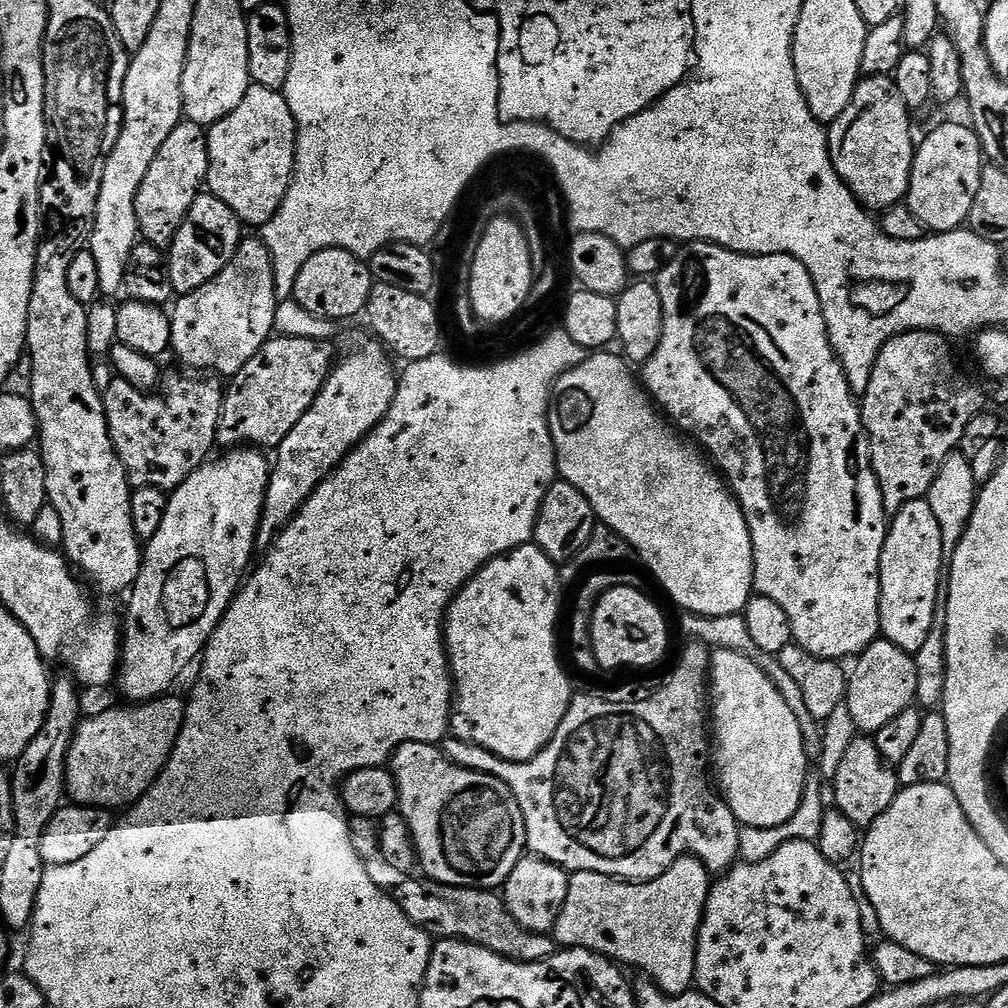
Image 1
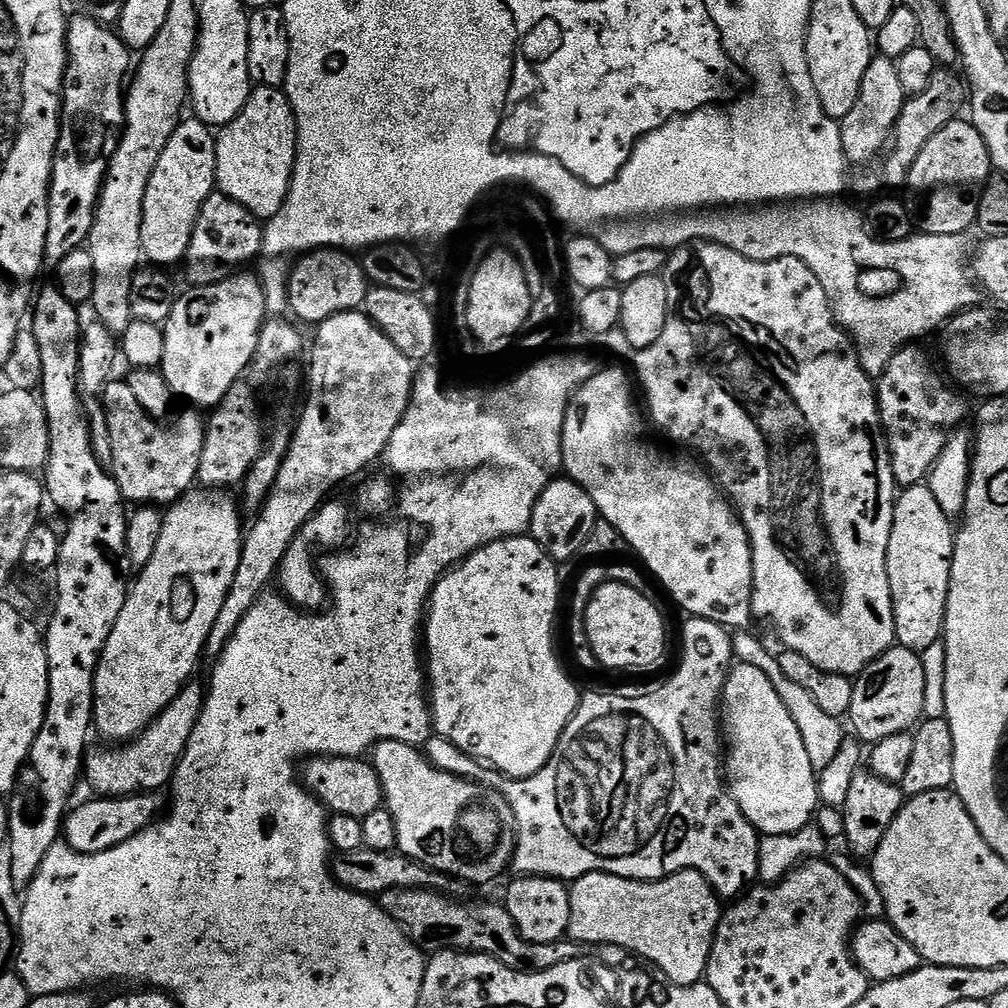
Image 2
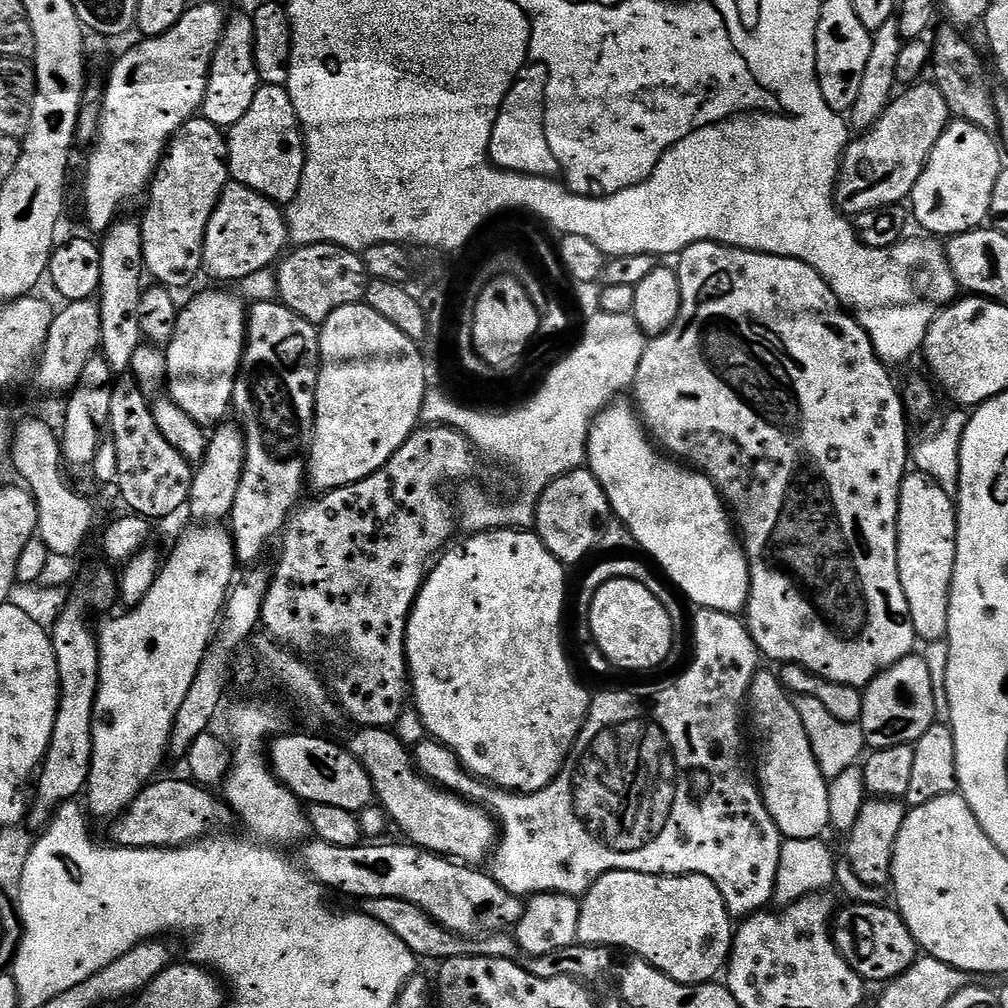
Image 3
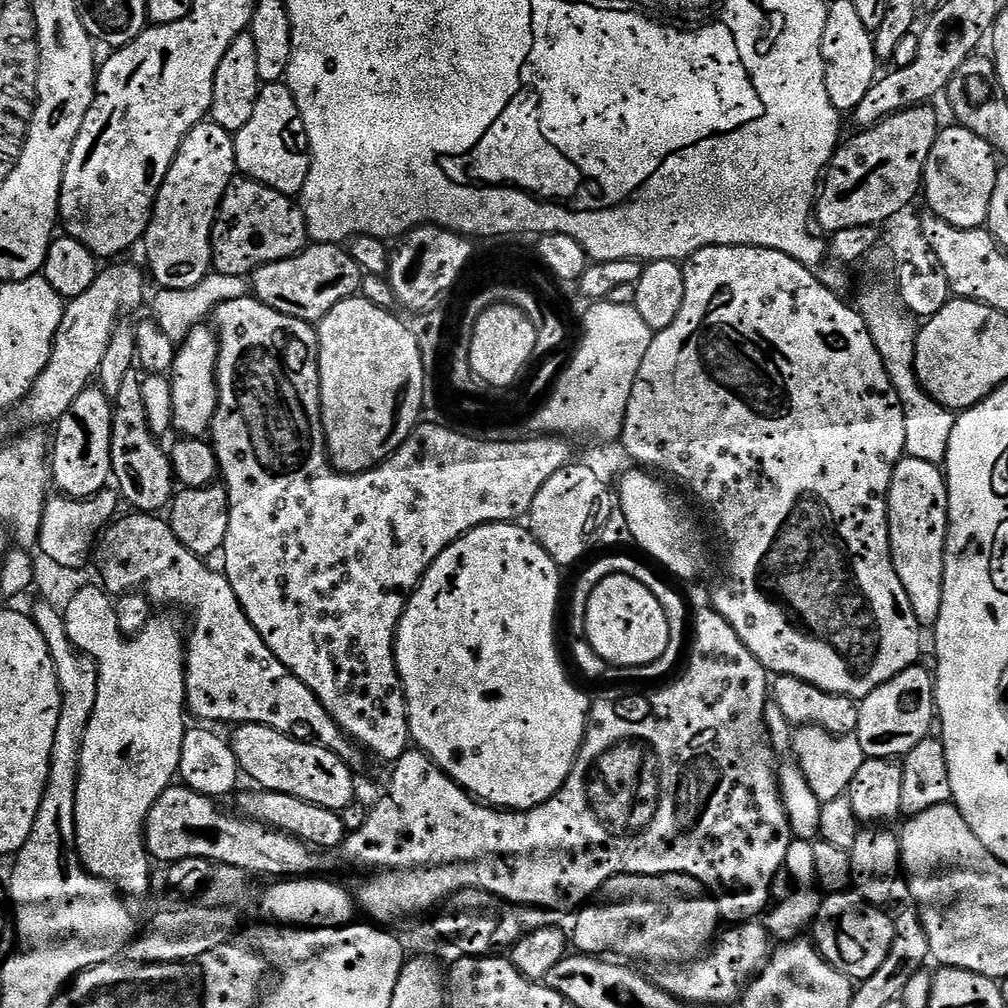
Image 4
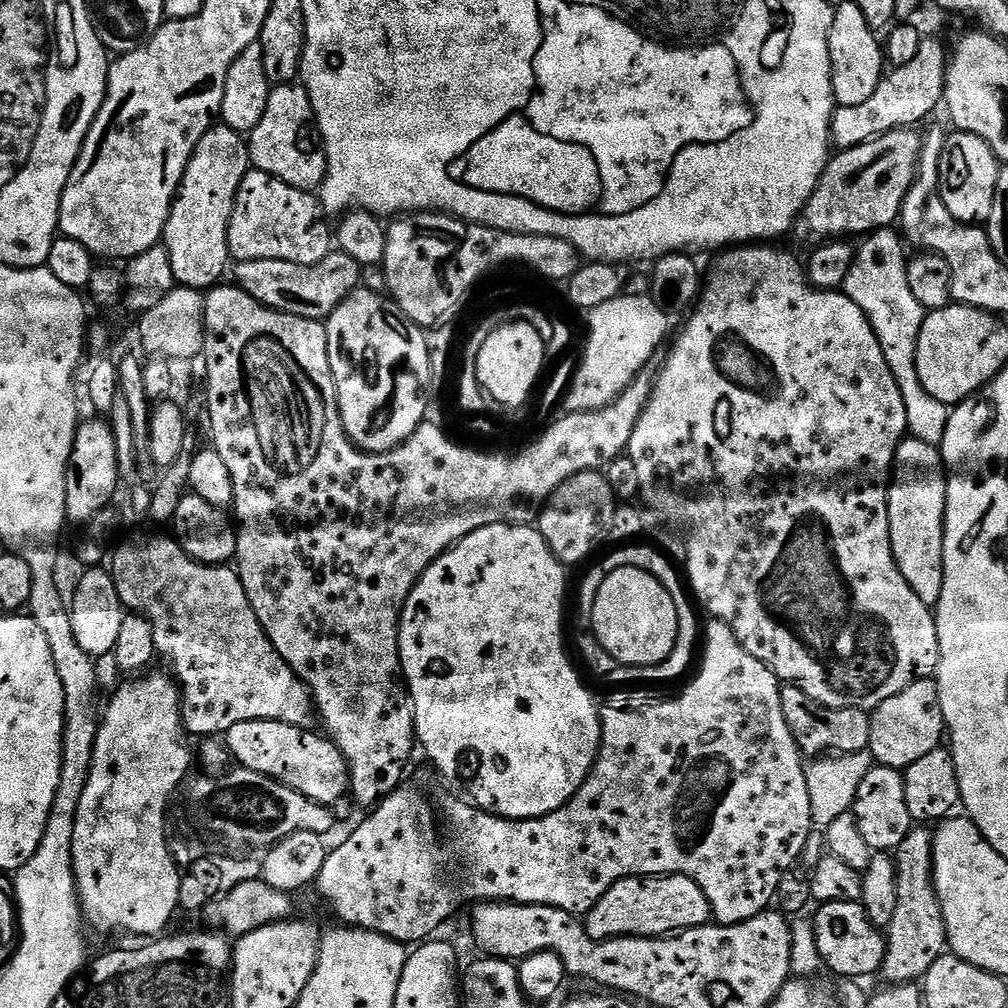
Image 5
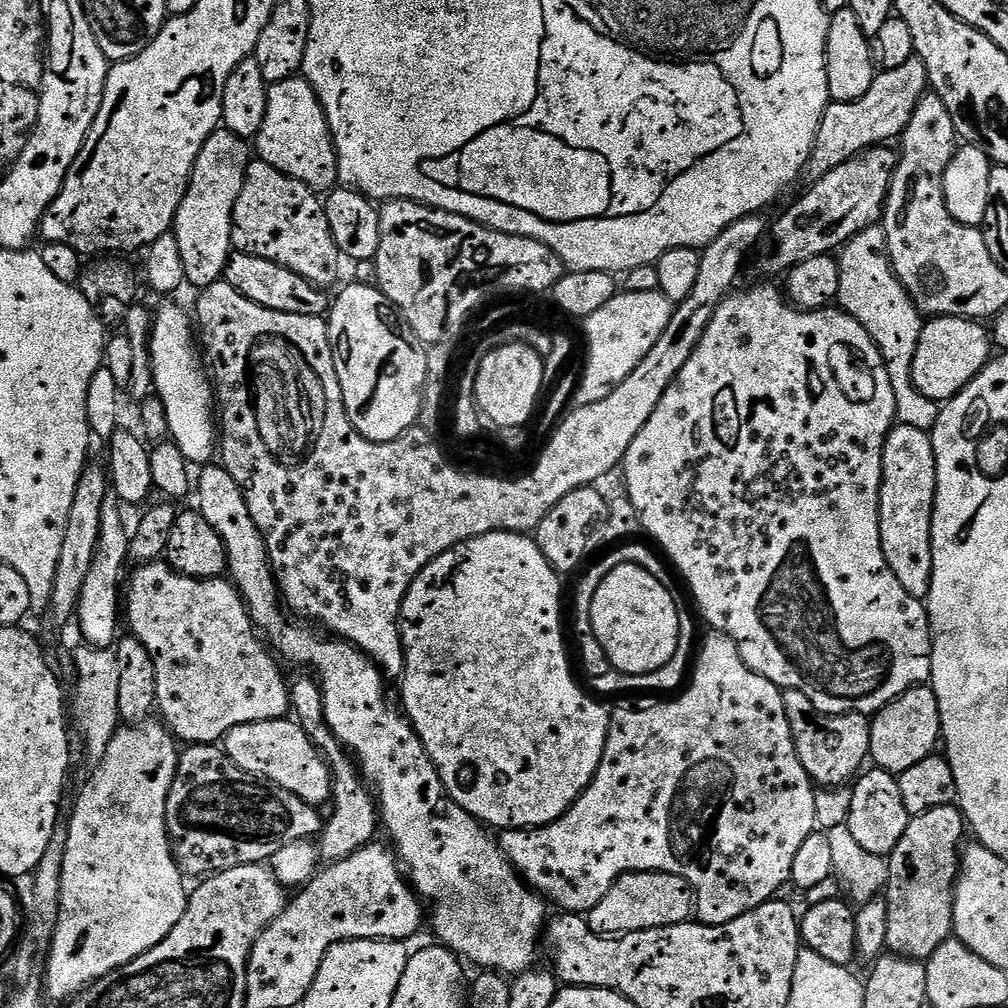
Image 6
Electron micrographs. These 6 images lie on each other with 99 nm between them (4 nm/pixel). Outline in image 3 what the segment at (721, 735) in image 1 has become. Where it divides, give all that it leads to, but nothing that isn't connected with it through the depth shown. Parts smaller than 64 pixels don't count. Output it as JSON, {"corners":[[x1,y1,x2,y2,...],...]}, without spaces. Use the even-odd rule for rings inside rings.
{"corners":[[764,670,757,671,756,677,753,678,752,684,748,687,748,699,746,701,747,707,752,707,752,720,756,723,756,728,760,731,760,736,764,739,764,749,760,752,760,776,758,775,758,789,761,799,764,800,764,806,768,811,770,818,774,820,781,837,784,840,819,840,823,828,829,827,828,818,830,812,830,800,828,798,829,781,825,779,823,772,819,769,818,762,815,761,814,751,811,750,810,740,807,738,806,730,803,729,802,721,798,716,798,710,795,703,790,699,789,693,786,691,783,684,780,683,780,677,775,671,764,672]]}

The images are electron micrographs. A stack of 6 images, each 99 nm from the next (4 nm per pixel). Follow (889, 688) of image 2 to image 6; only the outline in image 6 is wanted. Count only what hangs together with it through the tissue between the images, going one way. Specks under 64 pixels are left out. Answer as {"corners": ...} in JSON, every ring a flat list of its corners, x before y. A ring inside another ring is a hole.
{"corners":[[921,686,904,692,897,700,890,702,882,711,871,717,872,733,870,734,870,760,875,767,884,771,899,774,910,770,922,762,922,758,933,755,942,740,942,717,938,710,938,698,932,693,931,687]]}

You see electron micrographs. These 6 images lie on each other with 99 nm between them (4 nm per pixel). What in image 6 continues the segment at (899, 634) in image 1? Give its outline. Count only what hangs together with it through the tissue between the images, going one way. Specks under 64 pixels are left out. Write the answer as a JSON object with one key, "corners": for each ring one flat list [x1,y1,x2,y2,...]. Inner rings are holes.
{"corners":[[897,423,889,432,884,447,884,477,880,487,880,533,882,550,894,578,918,601,927,597,932,585,934,558,932,557,932,511,936,505,936,455,929,433,914,426]]}

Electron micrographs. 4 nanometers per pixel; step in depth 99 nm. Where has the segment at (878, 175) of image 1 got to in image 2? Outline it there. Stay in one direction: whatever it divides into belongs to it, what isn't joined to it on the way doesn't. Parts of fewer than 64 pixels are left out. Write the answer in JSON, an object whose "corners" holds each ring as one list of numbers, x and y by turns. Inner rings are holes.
{"corners":[[873,55,870,66,866,66,866,78,862,78,862,86,858,90,858,102,854,102,854,110,839,121,842,134,842,146,845,157,856,166,864,166,881,155,889,147,892,134,896,131,896,123,902,110,906,93,902,90,902,82,898,79,896,62,889,56]]}

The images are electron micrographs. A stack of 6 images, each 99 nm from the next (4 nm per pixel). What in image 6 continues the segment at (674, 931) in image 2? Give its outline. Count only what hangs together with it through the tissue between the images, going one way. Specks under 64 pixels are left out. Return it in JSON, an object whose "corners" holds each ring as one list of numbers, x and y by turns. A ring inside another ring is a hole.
{"corners":[[627,872,612,881,612,888,587,913,588,925,602,936,615,936,626,932,645,932,671,924,683,924,694,916,694,893,688,884,674,874,665,872]]}

